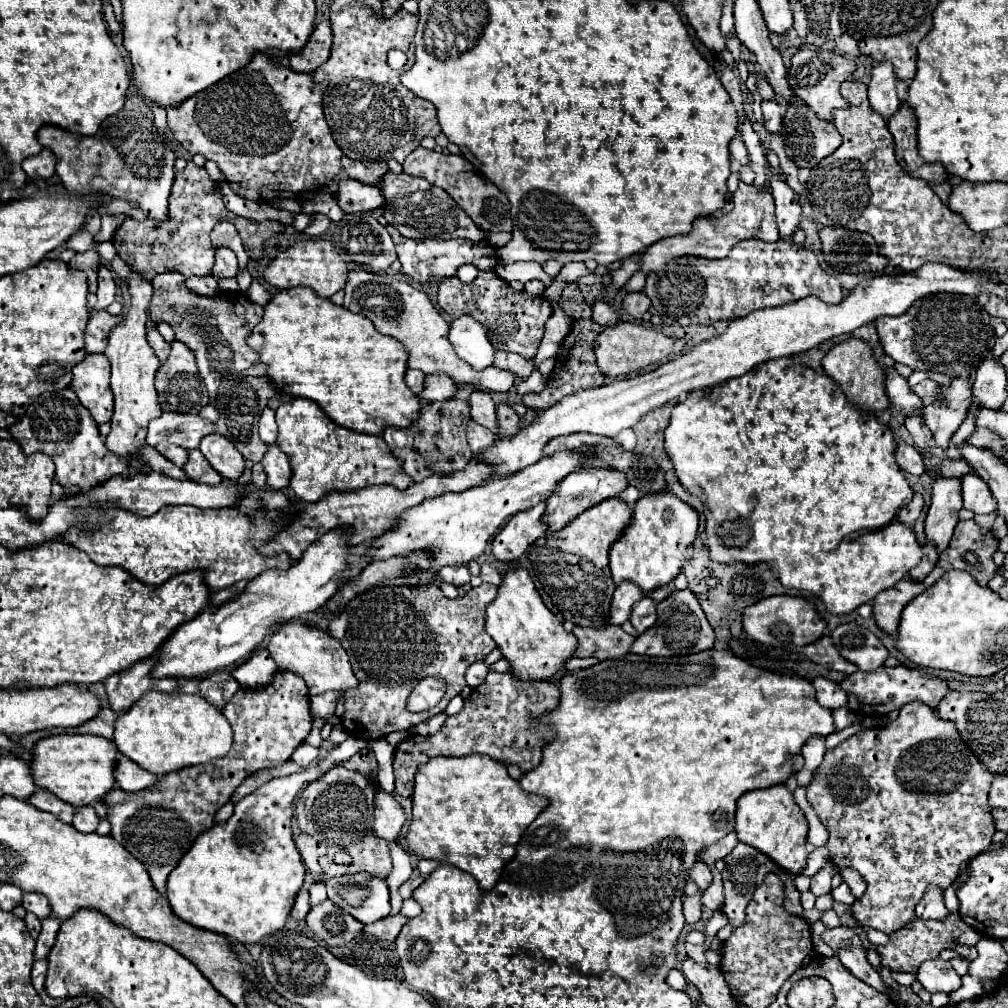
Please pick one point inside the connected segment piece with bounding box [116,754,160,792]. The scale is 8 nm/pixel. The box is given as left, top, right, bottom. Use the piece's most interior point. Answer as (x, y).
(128, 775)

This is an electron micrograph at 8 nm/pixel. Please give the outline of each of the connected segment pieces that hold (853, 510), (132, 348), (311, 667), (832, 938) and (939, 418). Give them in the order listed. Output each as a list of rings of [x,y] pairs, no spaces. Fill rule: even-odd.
[[[788,356],[768,360],[768,362],[752,368],[748,374],[744,374],[740,378],[732,378],[732,380],[720,384],[720,386],[712,386],[708,390],[694,390],[692,394],[688,394],[686,400],[678,402],[672,408],[670,424],[664,430],[664,448],[666,448],[668,456],[670,456],[670,460],[674,462],[676,474],[678,476],[694,476],[700,482],[700,486],[702,486],[702,490],[706,494],[706,502],[704,502],[706,504],[706,530],[704,530],[706,538],[704,540],[706,540],[706,546],[710,550],[710,558],[714,562],[720,562],[720,564],[734,564],[734,562],[744,562],[744,564],[766,562],[766,564],[772,564],[772,568],[778,570],[778,574],[780,574],[782,586],[794,588],[794,590],[806,590],[806,592],[818,596],[824,602],[826,612],[830,612],[834,616],[848,614],[848,612],[856,610],[858,606],[874,600],[874,596],[878,592],[894,586],[904,574],[908,574],[910,568],[920,564],[922,548],[916,542],[914,530],[910,526],[906,526],[906,524],[892,522],[896,512],[900,510],[900,506],[908,504],[912,500],[912,496],[914,496],[912,488],[908,486],[908,480],[904,478],[902,470],[894,462],[896,442],[894,442],[892,430],[888,426],[882,426],[876,420],[874,414],[862,412],[856,406],[848,404],[848,400],[842,394],[840,386],[830,376],[818,374],[808,366],[796,364]],[[854,532],[866,532],[866,534],[858,536],[852,542],[842,542],[846,536],[850,536]]]
[[[116,256],[110,262],[110,268],[116,272],[116,276],[120,280],[126,282],[130,304],[128,304],[128,312],[124,314],[124,320],[118,322],[112,330],[112,334],[108,336],[108,348],[104,350],[104,354],[108,356],[108,360],[112,364],[110,386],[112,386],[114,402],[116,402],[114,416],[110,420],[112,430],[106,438],[106,446],[114,454],[126,459],[139,472],[147,474],[151,468],[142,460],[136,460],[134,454],[138,452],[138,446],[147,444],[146,426],[148,426],[148,422],[162,414],[162,408],[158,404],[158,394],[154,388],[154,374],[160,368],[160,362],[146,342],[146,318],[148,318],[148,306],[150,306],[150,298],[152,298],[152,284],[142,274],[128,270],[128,264],[120,256]]]
[[[288,622],[270,636],[268,652],[272,654],[274,662],[278,664],[278,668],[282,672],[292,672],[292,674],[300,676],[306,682],[310,694],[322,694],[326,690],[346,692],[346,690],[352,690],[358,686],[358,678],[352,672],[346,650],[340,646],[340,642],[336,638],[332,638],[324,630],[310,628],[302,622]]]
[[[836,926],[822,934],[822,940],[836,952],[840,962],[860,980],[874,986],[880,992],[886,992],[884,982],[880,974],[874,970],[874,966],[866,958],[866,948],[862,944],[862,938],[858,932],[850,926]]]
[[[954,378],[948,388],[942,388],[942,402],[924,408],[924,420],[928,422],[928,428],[934,434],[934,442],[940,448],[948,448],[948,442],[962,424],[970,402],[970,380]]]

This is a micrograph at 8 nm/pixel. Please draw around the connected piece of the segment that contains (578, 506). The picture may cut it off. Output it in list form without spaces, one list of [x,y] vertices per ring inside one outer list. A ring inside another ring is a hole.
[[[582,468],[570,476],[566,476],[558,488],[556,488],[556,494],[552,494],[552,498],[546,500],[546,514],[544,514],[544,520],[548,522],[548,528],[550,530],[562,530],[566,524],[570,524],[578,514],[582,514],[584,510],[592,508],[594,504],[606,500],[606,498],[612,498],[612,496],[618,496],[624,488],[628,486],[628,480],[626,476],[620,472],[620,470],[612,470],[612,468]]]

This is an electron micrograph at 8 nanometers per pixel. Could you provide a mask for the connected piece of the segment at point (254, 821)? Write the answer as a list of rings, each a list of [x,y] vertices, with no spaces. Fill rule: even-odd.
[[[350,736],[340,746],[332,748],[330,754],[318,766],[312,766],[300,774],[274,778],[274,780],[266,782],[264,786],[260,786],[256,792],[242,798],[234,806],[234,814],[230,816],[230,820],[226,820],[222,824],[214,824],[210,830],[200,834],[200,838],[192,844],[192,848],[186,852],[186,856],[178,862],[178,866],[168,876],[166,898],[168,898],[174,914],[192,926],[236,938],[242,944],[256,944],[256,942],[262,942],[264,938],[280,932],[286,924],[286,918],[288,918],[292,906],[294,906],[296,894],[302,890],[304,872],[306,872],[300,852],[294,844],[292,800],[304,784],[308,784],[310,780],[316,780],[318,776],[328,772],[336,762],[352,758],[354,754],[358,754],[362,750],[364,744],[366,744],[364,738]]]

